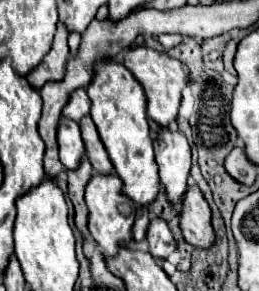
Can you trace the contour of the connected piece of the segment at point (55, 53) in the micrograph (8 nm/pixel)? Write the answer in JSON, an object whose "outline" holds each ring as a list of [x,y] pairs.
{"outline":[[[59,23],[51,51],[49,51],[49,53],[45,55],[45,59],[41,61],[41,67],[35,67],[35,69],[27,75],[29,85],[39,91],[45,83],[63,79],[63,77],[65,77],[65,63],[67,63],[67,59],[69,59],[67,29],[63,27],[63,23]]]}

